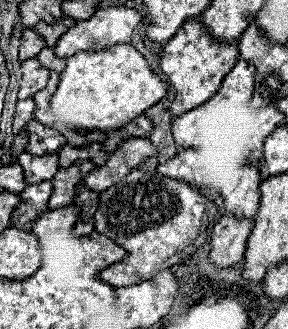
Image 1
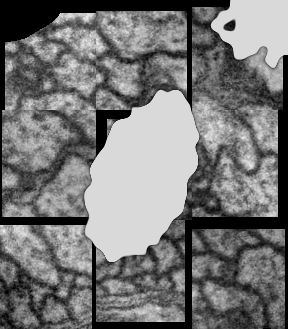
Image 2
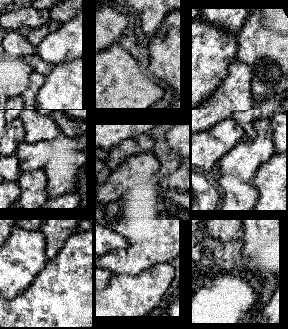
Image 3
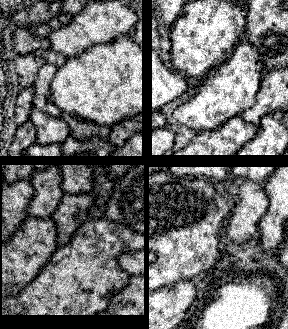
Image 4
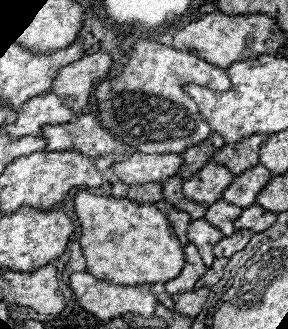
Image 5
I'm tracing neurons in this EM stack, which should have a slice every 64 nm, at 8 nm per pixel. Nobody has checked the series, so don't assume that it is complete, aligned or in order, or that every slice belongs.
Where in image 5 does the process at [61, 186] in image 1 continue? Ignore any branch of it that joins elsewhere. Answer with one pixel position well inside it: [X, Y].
[206, 186]

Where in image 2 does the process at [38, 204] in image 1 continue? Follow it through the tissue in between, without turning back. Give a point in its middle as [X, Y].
[199, 266]

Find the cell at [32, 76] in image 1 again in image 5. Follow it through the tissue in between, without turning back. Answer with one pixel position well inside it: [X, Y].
[190, 303]

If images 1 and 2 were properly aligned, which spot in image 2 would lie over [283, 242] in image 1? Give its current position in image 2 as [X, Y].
[178, 21]

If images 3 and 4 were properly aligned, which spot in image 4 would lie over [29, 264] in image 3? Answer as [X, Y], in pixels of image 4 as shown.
[36, 252]

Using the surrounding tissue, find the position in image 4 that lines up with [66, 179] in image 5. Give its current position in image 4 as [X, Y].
[208, 98]

